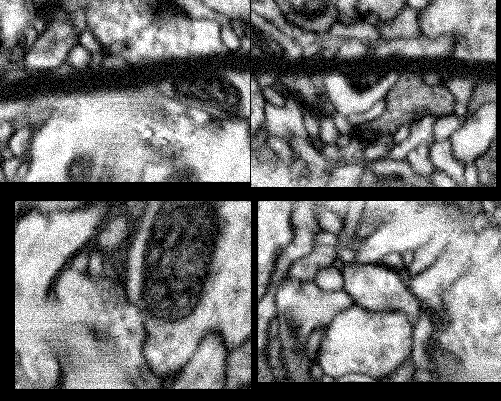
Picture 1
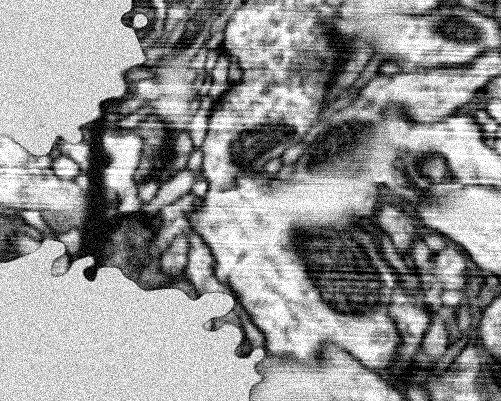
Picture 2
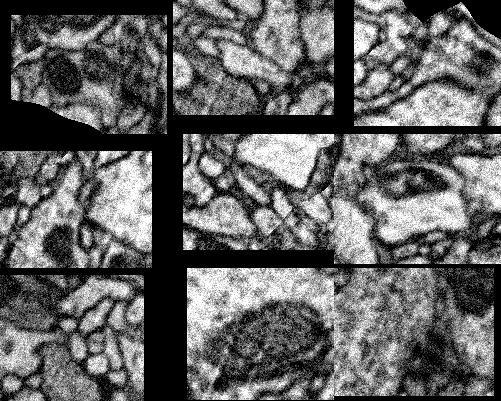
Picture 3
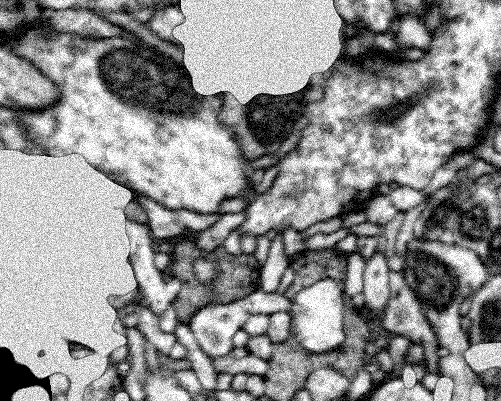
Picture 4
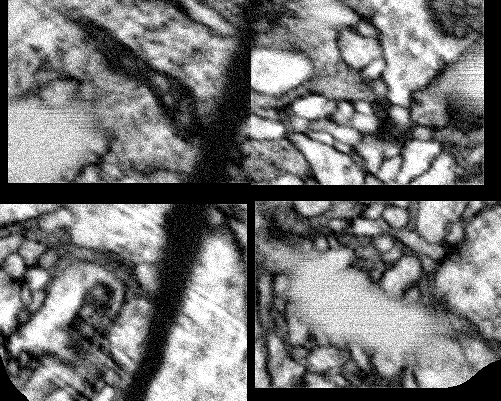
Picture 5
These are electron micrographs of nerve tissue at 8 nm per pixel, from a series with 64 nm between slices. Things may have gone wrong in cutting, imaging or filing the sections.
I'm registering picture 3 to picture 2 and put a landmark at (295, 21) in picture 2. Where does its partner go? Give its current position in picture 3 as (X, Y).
(366, 358)

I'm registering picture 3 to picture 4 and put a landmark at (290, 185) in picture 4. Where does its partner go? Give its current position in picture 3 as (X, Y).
(68, 242)

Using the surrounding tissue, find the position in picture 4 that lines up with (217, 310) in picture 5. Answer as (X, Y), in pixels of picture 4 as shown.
(140, 162)

